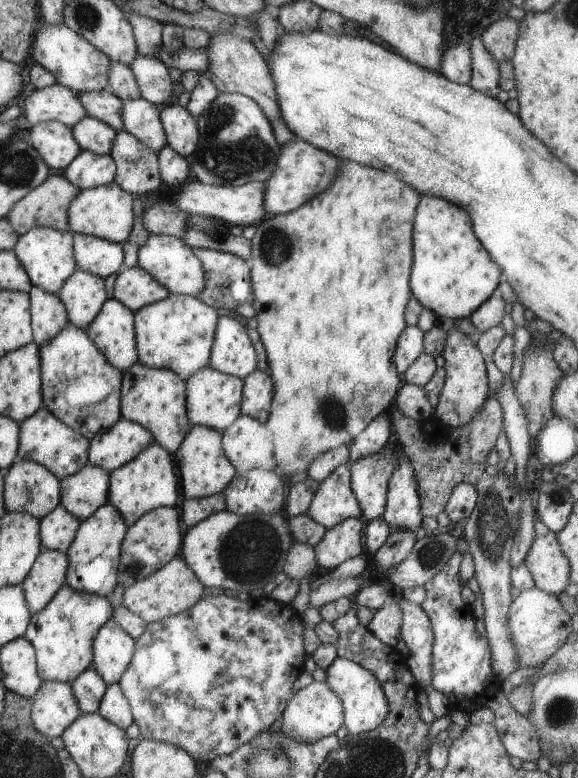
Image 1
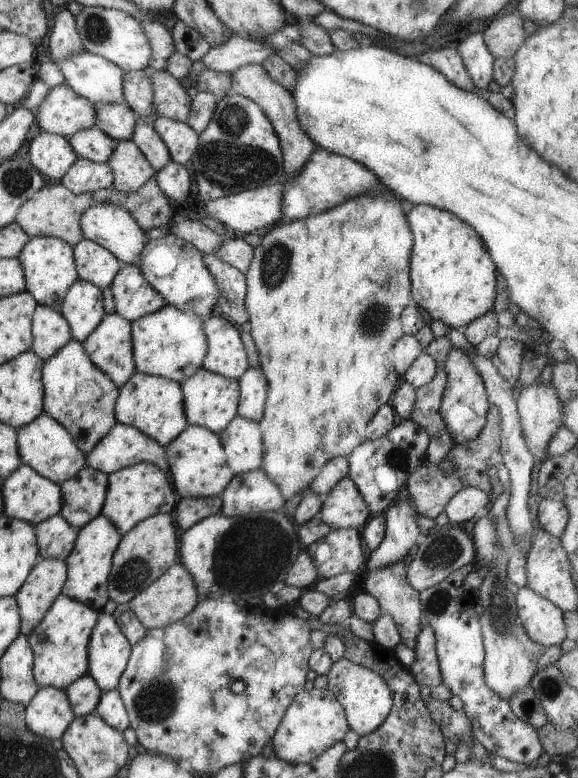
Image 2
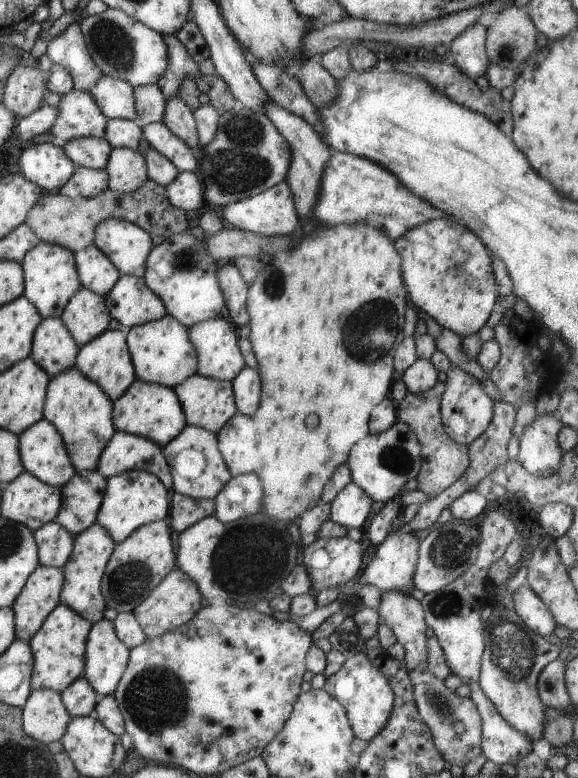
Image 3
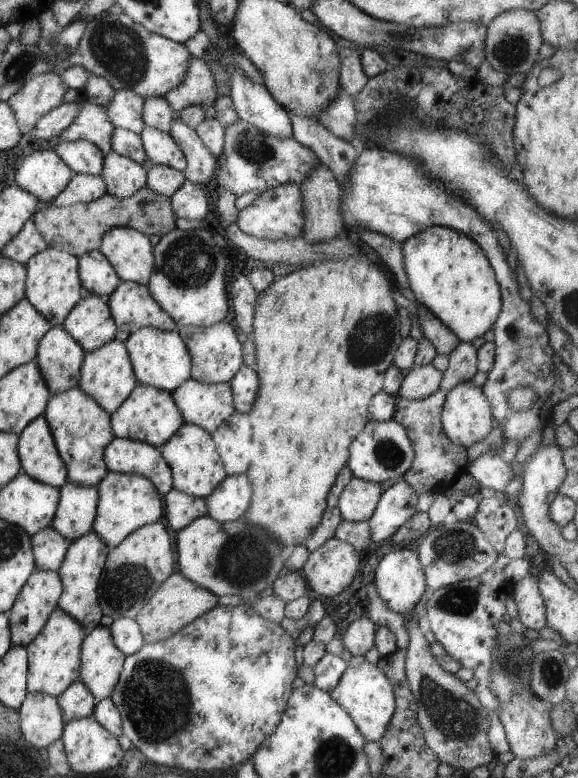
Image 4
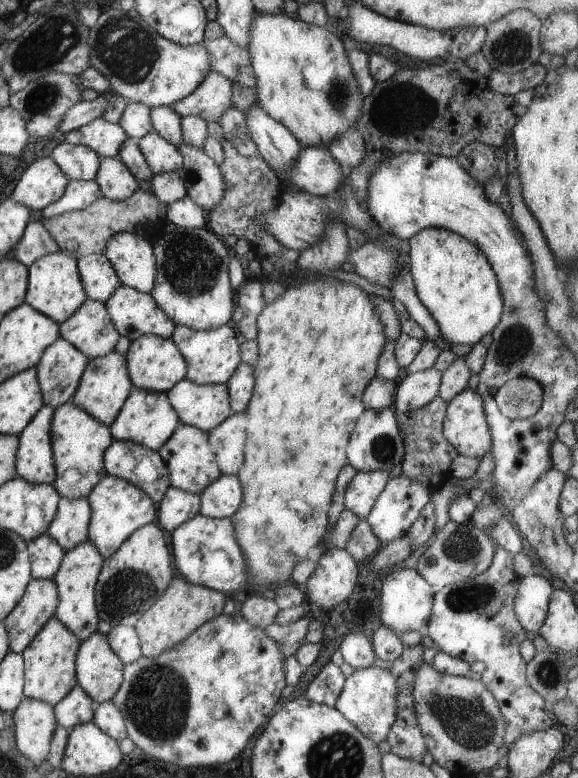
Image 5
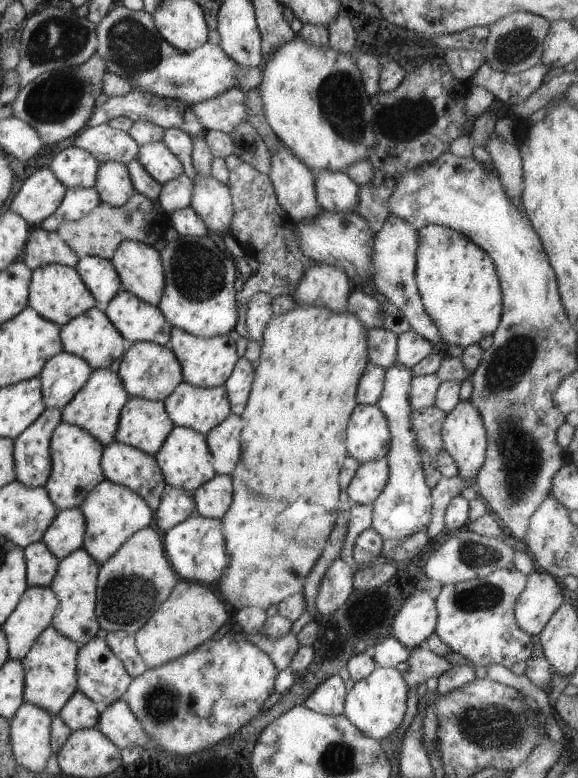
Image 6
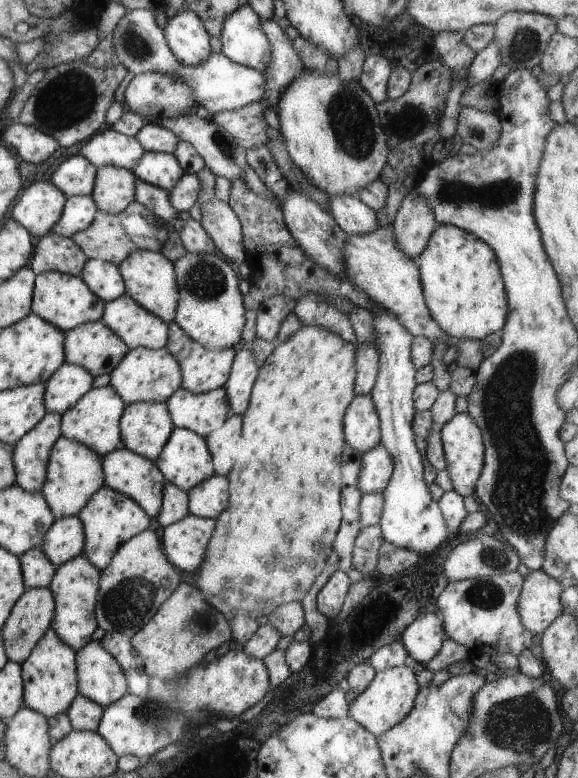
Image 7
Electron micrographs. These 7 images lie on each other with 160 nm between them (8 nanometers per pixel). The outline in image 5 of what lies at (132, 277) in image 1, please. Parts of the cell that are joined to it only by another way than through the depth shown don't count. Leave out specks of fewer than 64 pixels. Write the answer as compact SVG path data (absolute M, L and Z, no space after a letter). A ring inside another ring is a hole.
M119 284L104 303L104 306L118 336L124 336L128 341L134 340L137 336L142 336L143 334L170 338L176 328L171 323L171 320L168 320L167 316L157 307L150 293L138 292L133 288Z

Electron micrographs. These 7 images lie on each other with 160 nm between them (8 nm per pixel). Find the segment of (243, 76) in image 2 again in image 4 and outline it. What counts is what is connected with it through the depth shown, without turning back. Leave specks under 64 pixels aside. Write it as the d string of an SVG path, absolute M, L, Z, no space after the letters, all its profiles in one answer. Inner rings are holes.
M317 162L313 168L309 168L305 180L298 185L301 194L301 208L303 216L302 238L307 242L321 242L321 240L331 240L337 234L343 232L343 220L339 214L339 198L341 189L333 172L323 164Z

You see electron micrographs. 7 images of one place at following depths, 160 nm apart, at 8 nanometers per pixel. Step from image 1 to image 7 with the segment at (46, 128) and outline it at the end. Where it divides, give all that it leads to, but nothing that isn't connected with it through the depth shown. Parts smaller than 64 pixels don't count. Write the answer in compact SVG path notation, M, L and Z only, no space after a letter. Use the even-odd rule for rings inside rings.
M50 181L33 182L11 206L11 219L31 236L42 237L60 217L66 196Z

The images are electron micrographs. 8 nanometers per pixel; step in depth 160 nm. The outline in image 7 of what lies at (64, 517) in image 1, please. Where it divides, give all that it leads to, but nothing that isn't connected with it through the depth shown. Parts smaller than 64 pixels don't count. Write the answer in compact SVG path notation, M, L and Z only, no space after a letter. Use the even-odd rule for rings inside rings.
M31 547L18 557L20 560L22 583L24 588L48 588L51 577L56 568L43 554L40 547Z

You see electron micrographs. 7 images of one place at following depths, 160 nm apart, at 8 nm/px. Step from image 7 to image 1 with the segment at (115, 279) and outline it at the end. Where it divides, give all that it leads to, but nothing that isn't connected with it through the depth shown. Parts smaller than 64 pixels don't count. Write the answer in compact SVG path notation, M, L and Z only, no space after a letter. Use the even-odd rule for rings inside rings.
M72 233L72 249L76 268L104 279L123 267L122 244L91 235Z

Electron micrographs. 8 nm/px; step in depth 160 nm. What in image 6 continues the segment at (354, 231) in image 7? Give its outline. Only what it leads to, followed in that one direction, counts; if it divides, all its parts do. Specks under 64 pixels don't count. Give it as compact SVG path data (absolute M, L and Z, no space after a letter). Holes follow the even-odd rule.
M319 170L313 178L315 198L322 210L329 212L354 212L357 186L343 172Z

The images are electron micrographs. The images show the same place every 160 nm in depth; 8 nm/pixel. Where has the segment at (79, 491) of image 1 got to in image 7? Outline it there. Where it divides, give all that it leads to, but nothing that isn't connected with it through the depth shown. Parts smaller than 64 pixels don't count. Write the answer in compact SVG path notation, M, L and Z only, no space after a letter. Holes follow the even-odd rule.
M77 515L55 519L39 544L43 554L57 568L84 550L84 528Z

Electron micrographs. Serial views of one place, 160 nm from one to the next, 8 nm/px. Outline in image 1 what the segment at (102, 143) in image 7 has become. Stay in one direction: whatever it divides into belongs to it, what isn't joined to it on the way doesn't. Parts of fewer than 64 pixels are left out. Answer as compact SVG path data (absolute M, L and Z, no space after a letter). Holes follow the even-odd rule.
M56 82L42 89L34 89L23 104L22 112L32 125L57 121L71 129L86 115L77 93Z

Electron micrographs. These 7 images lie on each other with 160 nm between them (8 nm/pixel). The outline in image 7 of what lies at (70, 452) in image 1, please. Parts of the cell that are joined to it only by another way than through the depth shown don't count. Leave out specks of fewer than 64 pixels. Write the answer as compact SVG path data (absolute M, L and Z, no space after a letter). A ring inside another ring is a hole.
M45 413L43 418L14 445L12 461L15 471L14 483L27 492L39 491L45 480L48 456L53 443L60 437L60 415Z

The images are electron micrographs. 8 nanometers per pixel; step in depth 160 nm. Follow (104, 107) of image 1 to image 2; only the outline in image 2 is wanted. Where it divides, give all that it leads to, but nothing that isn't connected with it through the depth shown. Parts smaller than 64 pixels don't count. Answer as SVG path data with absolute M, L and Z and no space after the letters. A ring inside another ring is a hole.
M93 103L95 110L94 126L105 132L111 139L130 140L135 125L135 113L125 103Z

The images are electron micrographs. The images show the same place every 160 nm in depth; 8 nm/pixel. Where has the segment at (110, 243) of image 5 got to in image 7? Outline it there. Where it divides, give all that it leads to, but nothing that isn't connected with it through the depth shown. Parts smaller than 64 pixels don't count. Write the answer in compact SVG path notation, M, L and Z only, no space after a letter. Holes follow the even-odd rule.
M134 250L118 264L117 268L124 282L124 292L141 308L158 316L167 324L174 320L178 296L172 262L160 252Z

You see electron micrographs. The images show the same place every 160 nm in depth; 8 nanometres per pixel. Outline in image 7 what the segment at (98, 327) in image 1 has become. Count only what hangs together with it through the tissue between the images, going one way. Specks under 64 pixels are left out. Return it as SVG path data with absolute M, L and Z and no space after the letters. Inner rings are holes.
M108 384L91 387L77 402L60 415L60 436L78 442L100 457L120 446L118 426L124 402Z

